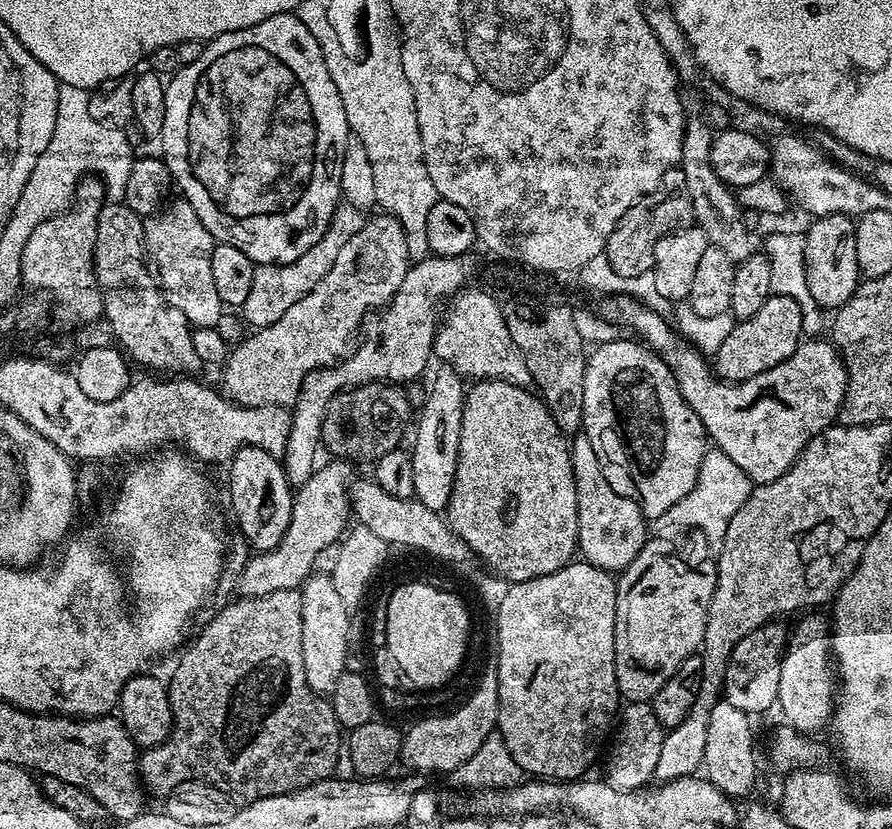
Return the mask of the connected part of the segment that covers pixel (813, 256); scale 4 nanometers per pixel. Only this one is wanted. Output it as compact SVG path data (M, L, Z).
M842 214L818 216L811 221L804 237L804 269L806 286L810 289L810 298L822 310L835 310L843 306L854 294L862 279L858 270L858 250L854 250L856 220Z

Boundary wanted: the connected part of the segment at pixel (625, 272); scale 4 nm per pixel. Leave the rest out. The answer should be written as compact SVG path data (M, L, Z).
M678 166L666 170L657 188L634 202L634 206L630 206L630 210L618 218L618 226L614 226L614 234L610 234L603 256L625 281L632 280L635 276L647 277L652 270L654 250L658 242L677 228L693 227L695 219L694 202L690 202L690 190L686 190L686 174Z

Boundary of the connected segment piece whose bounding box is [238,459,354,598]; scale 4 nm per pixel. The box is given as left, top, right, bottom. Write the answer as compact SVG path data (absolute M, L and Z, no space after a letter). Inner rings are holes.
M342 459L321 463L306 483L295 489L292 517L282 542L274 550L253 555L238 577L241 597L265 596L274 590L299 589L313 575L316 559L345 535L350 520L350 484L353 465Z

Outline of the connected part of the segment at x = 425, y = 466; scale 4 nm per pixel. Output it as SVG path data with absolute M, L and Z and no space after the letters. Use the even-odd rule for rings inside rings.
M440 366L432 380L432 389L424 400L424 413L421 414L420 425L416 428L416 441L410 444L414 462L414 498L422 502L422 506L439 513L447 509L454 490L465 399L465 377L451 366Z

